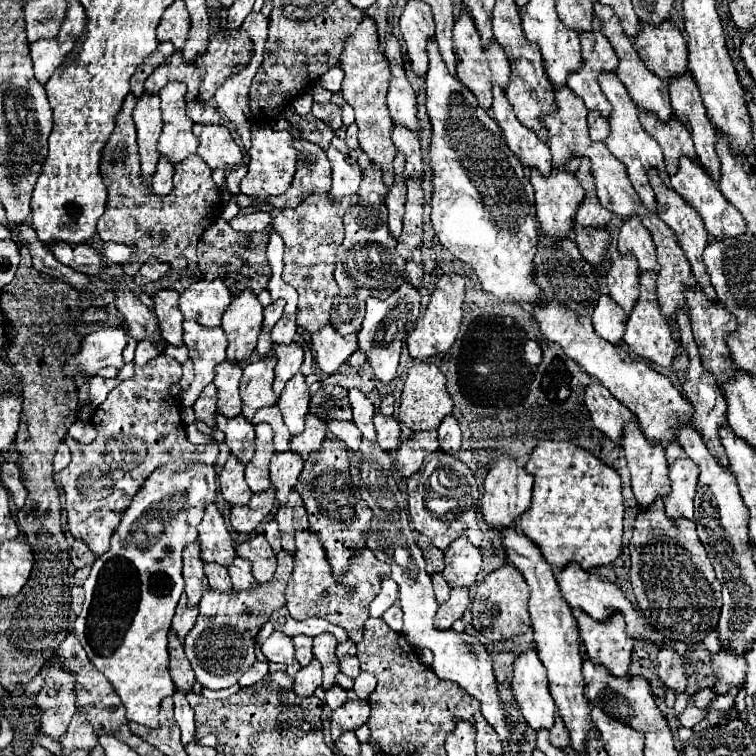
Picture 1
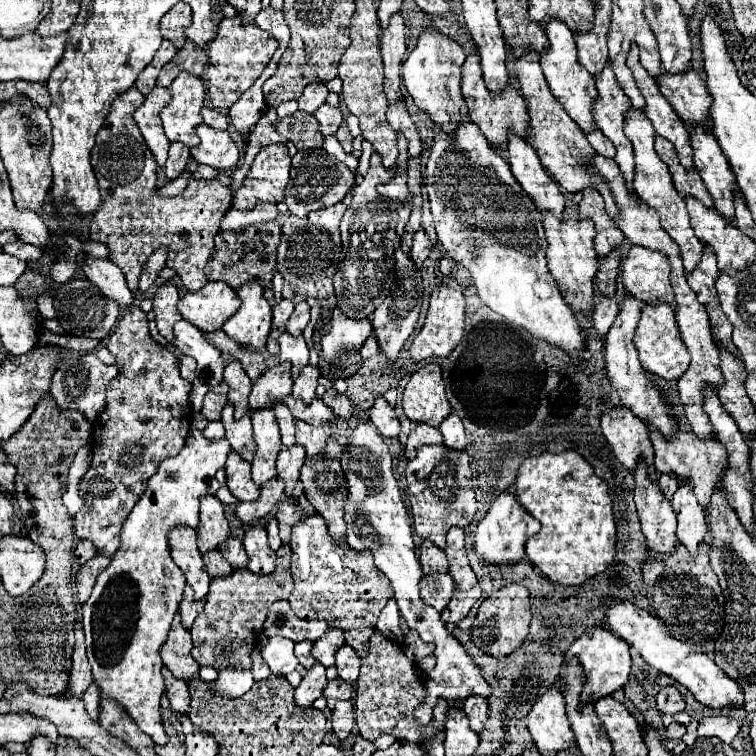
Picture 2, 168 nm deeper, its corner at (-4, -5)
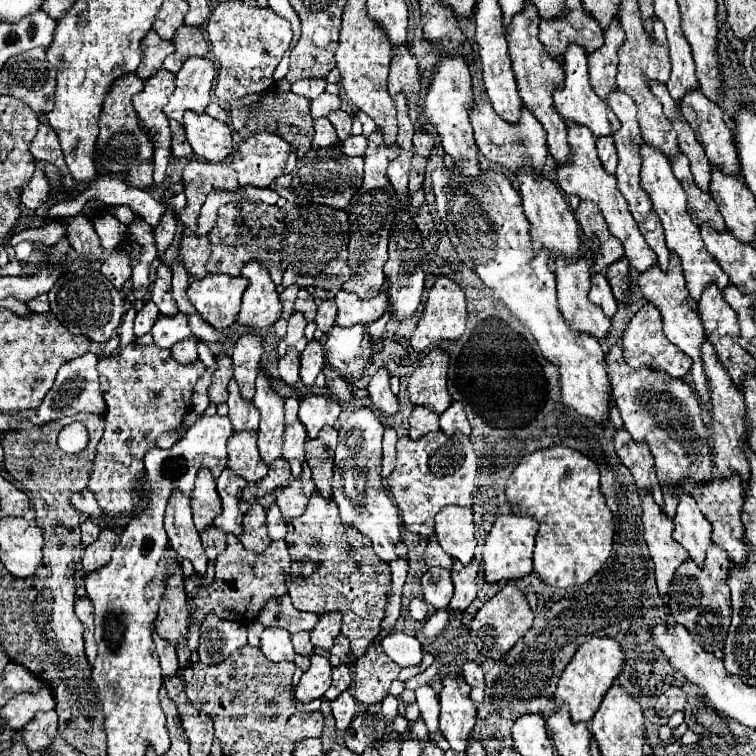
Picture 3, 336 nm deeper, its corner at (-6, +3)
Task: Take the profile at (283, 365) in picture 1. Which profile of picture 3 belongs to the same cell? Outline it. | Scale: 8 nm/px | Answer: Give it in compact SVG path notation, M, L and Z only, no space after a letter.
M293 313L291 319L289 319L289 327L287 327L287 335L285 339L281 339L279 343L279 349L285 349L285 347L295 347L299 353L305 349L307 345L307 339L305 339L305 319L303 315L299 313Z

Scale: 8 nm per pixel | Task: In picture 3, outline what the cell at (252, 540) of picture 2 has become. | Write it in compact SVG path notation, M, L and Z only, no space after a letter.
M257 503L249 507L249 511L243 517L243 533L241 533L241 543L249 551L263 553L271 539L267 535L267 523L265 523L265 509Z

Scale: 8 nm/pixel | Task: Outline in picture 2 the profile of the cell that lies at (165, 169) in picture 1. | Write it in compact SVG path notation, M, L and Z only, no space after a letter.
M171 143L169 147L169 159L165 163L165 175L167 179L175 179L185 171L185 165L189 161L189 149L183 143Z

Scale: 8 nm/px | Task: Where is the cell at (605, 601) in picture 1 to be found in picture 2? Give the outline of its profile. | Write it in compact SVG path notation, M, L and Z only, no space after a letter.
M617 603L611 607L611 611L607 611L607 623L605 627L615 633L619 639L625 639L631 647L635 647L639 651L639 655L651 665L655 667L659 673L669 675L671 679L675 679L677 683L681 683L683 687L687 687L695 699L707 707L713 709L723 709L723 707L743 707L743 691L741 687L729 679L711 657L695 653L687 643L675 639L665 623L657 617L653 617L651 613L637 609L633 603Z

